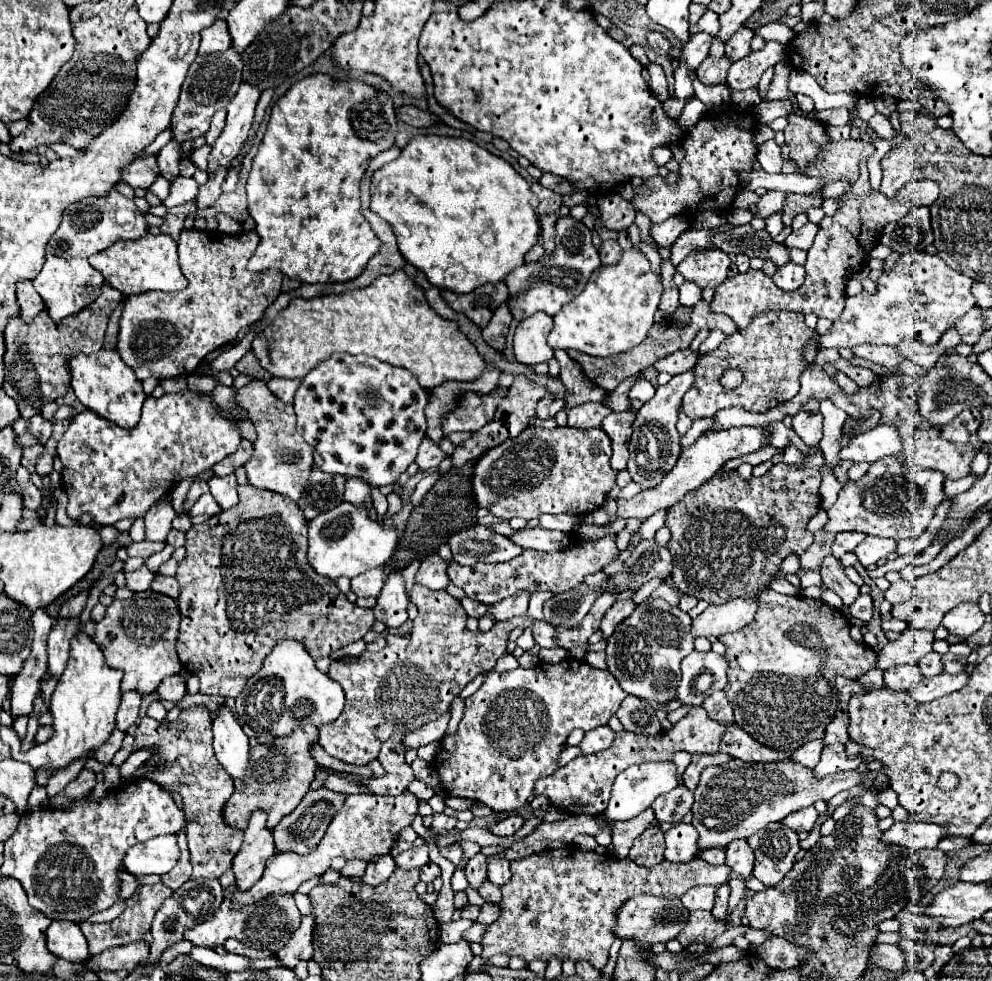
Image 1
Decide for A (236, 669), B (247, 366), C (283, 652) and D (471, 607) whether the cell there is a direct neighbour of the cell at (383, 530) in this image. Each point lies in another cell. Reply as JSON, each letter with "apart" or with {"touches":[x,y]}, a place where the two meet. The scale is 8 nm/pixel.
{"A":{"touches":[308,558]},"B":"apart","C":"apart","D":"apart"}

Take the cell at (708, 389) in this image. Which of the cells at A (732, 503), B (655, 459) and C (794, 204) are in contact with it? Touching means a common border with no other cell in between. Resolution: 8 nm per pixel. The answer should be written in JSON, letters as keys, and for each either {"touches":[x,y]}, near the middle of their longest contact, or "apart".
{"A":"apart","B":{"touches":[688,388]},"C":"apart"}

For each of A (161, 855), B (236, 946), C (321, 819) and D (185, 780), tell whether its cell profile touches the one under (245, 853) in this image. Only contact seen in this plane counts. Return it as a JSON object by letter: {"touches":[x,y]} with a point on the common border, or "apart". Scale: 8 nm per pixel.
{"A":"apart","B":"apart","C":{"touches":[273,840]},"D":{"touches":[239,849]}}

